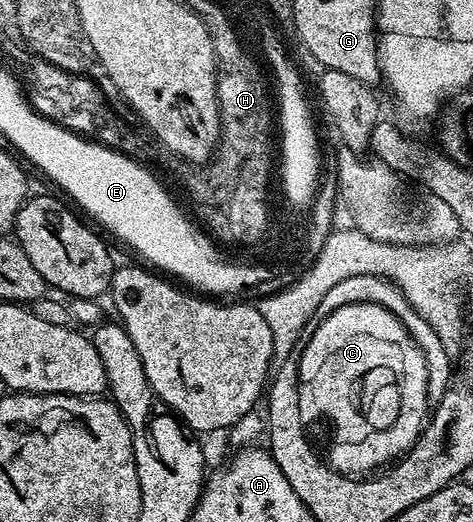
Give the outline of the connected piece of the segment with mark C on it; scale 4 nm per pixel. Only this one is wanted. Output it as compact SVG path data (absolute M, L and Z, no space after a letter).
M377 300L372 303L352 303L332 311L332 315L328 315L324 323L316 327L316 335L308 339L308 347L300 350L297 362L303 418L313 423L317 417L326 416L334 428L330 450L324 453L330 468L347 477L361 478L401 458L414 446L428 420L428 410L432 405L428 397L428 368L412 335L385 304Z

